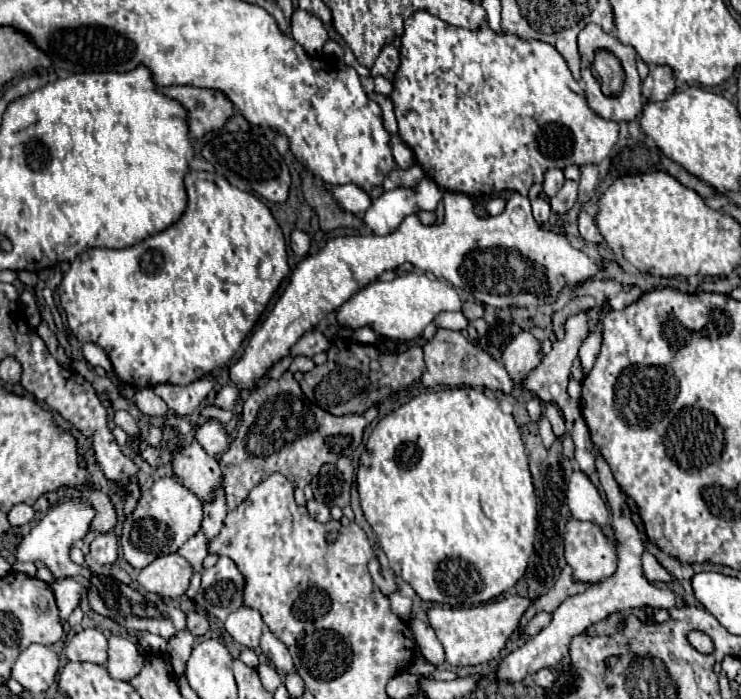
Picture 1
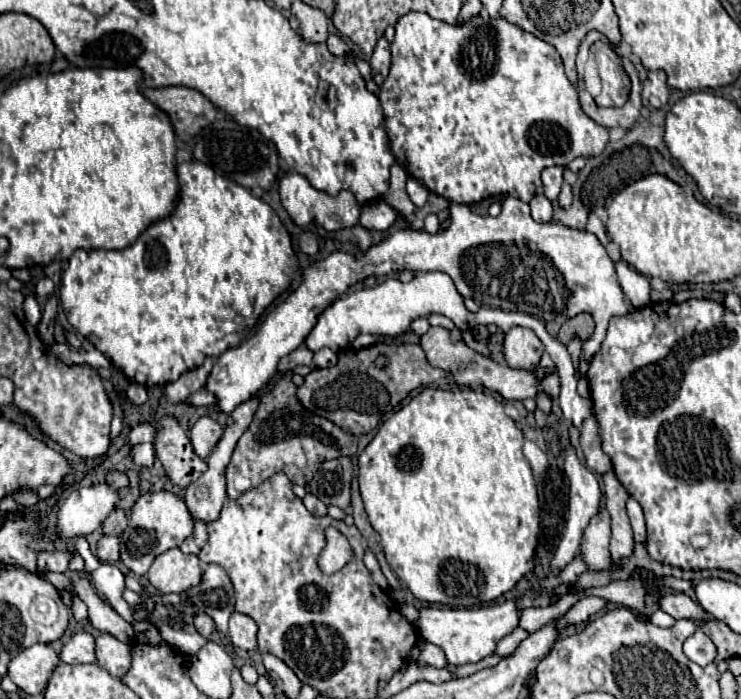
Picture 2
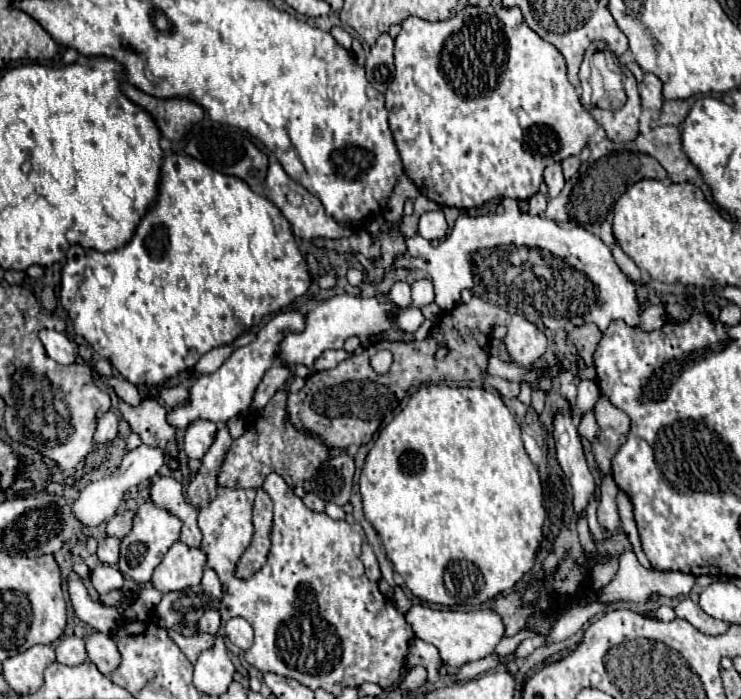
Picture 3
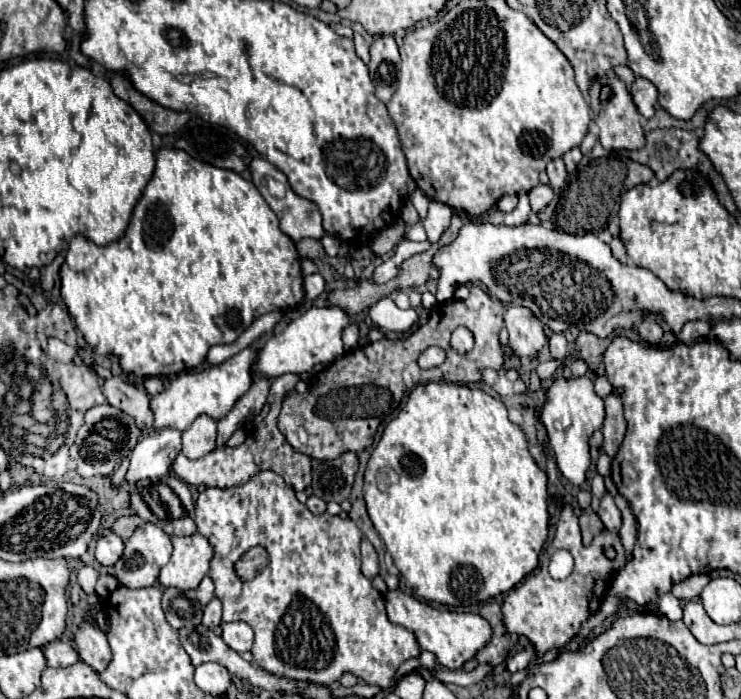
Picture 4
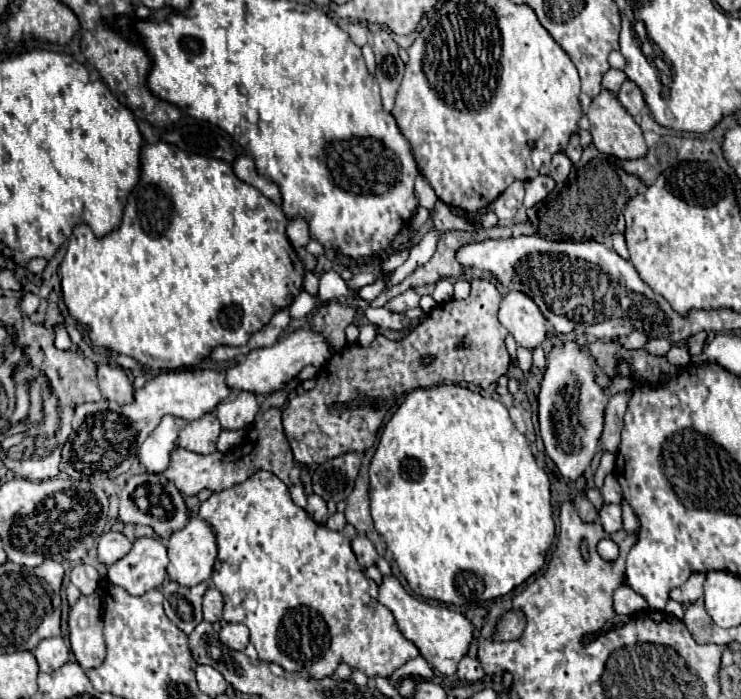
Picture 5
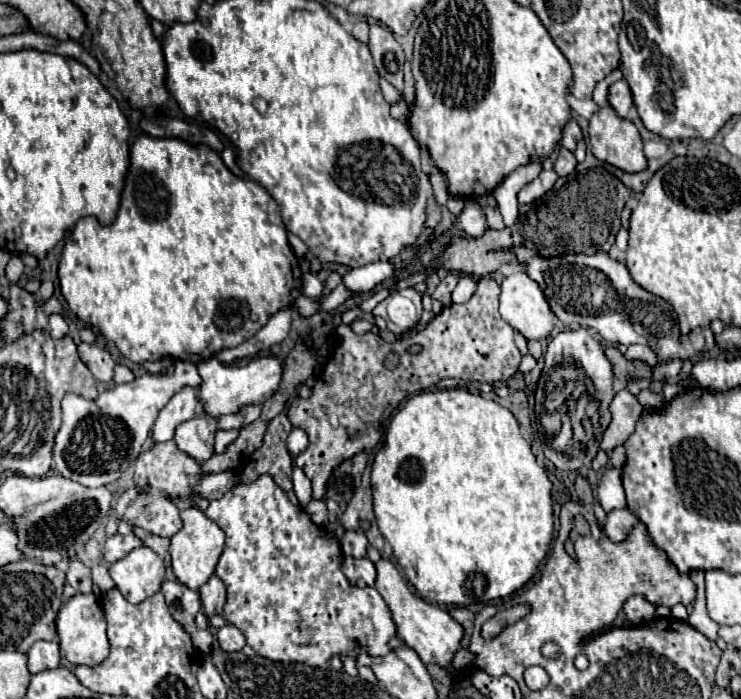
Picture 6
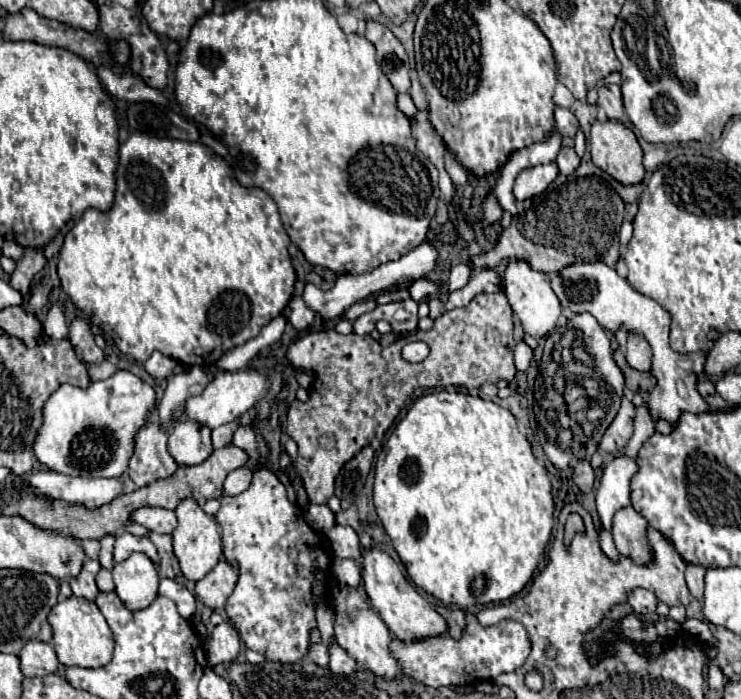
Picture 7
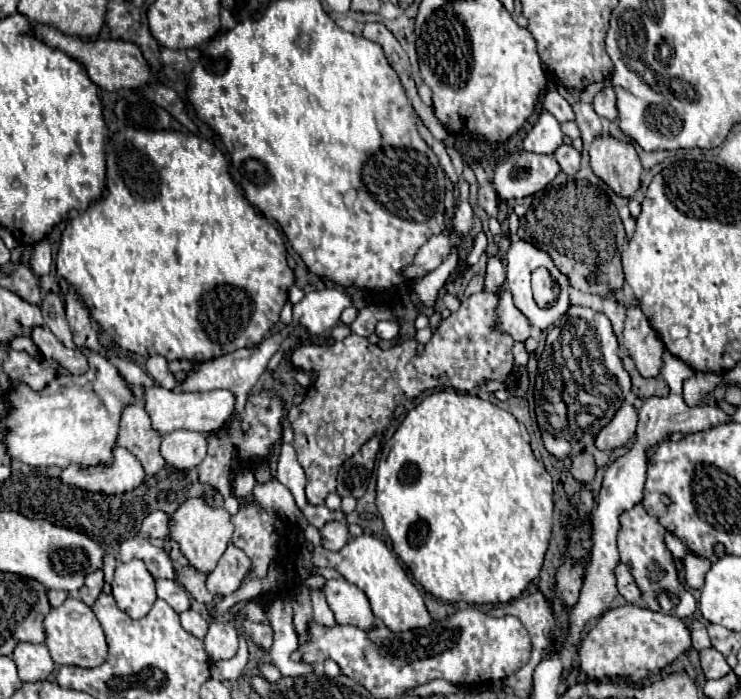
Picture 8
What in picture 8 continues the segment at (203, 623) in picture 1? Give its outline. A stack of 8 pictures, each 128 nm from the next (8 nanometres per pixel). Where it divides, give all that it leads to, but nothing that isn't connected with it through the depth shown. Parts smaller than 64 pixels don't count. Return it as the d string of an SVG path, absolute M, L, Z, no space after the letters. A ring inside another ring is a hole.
M230 544L226 548L226 554L222 554L216 568L208 576L208 582L206 582L208 590L218 596L230 596L232 592L238 590L250 566L252 566L250 558L240 548Z

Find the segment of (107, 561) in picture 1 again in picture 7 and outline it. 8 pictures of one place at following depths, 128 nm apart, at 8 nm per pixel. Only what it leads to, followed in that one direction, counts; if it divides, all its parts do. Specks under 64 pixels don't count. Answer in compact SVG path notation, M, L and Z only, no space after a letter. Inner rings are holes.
M120 532L116 536L116 544L114 544L114 560L124 562L132 552L142 552L154 564L160 564L160 554L158 554L156 546L148 538L138 538L138 536L132 536L128 532Z

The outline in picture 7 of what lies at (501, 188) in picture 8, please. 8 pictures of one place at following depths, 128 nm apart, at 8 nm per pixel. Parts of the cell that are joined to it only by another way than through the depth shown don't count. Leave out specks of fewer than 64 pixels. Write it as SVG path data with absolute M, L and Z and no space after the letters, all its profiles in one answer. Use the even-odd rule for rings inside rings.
M556 162L536 164L532 168L524 168L514 180L514 196L516 200L526 200L536 194L542 194L558 176Z

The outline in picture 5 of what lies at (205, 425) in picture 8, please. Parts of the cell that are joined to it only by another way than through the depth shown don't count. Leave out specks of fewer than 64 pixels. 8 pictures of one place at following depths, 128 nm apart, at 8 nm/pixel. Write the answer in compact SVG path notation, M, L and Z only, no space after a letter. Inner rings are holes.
M302 328L302 330L292 332L290 336L284 336L270 348L252 350L242 364L228 368L224 378L226 378L226 386L234 392L252 392L256 396L260 396L260 394L264 396L264 394L272 394L272 392L280 390L304 366L308 366L308 364L322 366L328 362L328 358L330 358L330 350L328 350L328 344L324 342L324 338L314 334L310 328Z

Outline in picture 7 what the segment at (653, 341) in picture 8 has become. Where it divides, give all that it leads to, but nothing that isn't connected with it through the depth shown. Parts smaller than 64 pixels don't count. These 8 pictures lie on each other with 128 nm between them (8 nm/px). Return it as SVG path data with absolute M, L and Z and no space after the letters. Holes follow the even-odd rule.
M630 332L628 342L626 342L626 360L632 368L640 372L648 372L652 366L652 350L646 338Z

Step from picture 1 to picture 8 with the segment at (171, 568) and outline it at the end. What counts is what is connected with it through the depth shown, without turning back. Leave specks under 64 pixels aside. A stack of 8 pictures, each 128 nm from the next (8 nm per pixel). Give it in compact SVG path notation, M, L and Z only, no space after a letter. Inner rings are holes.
M204 498L186 500L170 518L170 536L178 542L182 554L190 560L196 570L210 572L216 562L224 554L234 534L234 524L230 520L230 512L224 508L212 508Z

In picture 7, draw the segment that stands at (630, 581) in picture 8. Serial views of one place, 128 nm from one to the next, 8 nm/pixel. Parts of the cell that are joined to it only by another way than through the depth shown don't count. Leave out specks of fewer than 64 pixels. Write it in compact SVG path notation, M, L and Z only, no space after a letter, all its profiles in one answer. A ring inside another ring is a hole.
M600 530L600 548L602 552L612 560L612 562L618 562L620 560L620 552L616 550L614 542L612 542L612 536L606 532L606 530ZM634 588L634 590L630 592L630 596L628 596L628 602L630 602L630 606L634 608L636 614L646 616L646 614L654 614L656 604L658 604L658 598L656 598L656 594L650 592L650 590Z

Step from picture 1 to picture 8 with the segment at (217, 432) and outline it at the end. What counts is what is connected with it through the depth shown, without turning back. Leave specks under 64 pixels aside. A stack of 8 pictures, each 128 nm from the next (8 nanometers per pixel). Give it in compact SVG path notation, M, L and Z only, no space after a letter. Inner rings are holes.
M174 430L162 436L160 454L168 466L178 470L192 470L206 456L206 436L202 432Z

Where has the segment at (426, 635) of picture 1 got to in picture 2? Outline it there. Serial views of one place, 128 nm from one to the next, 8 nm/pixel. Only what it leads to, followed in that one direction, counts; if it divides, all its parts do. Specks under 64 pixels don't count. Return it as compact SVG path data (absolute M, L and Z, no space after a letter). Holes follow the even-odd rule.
M424 640L424 648L420 652L420 658L418 658L418 664L420 666L432 666L432 668L446 668L448 662L446 662L446 656L442 654L442 650L430 642Z

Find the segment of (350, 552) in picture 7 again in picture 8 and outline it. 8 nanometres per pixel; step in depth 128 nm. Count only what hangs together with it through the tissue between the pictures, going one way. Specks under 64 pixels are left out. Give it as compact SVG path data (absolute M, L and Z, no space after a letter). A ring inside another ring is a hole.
M336 520L326 522L320 528L320 536L322 536L322 546L328 550L340 550L350 538L346 524L342 526L342 522L336 522Z

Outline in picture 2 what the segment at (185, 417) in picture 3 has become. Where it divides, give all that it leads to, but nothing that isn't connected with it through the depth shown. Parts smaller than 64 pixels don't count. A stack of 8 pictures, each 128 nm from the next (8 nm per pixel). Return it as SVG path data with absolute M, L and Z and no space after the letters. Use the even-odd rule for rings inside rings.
M512 196L503 200L502 214L496 218L478 216L470 212L468 206L456 202L450 204L450 212L450 228L434 236L410 228L394 230L360 258L334 252L306 268L300 286L266 316L256 334L216 358L206 390L216 398L218 414L232 414L236 406L260 392L260 388L274 376L278 360L306 340L318 310L324 310L338 294L348 290L350 284L362 282L362 278L372 274L388 276L402 270L446 272L462 296L474 298L478 304L490 308L520 310L542 318L544 322L574 318L588 312L596 322L594 336L584 344L588 360L598 352L610 318L632 312L632 304L626 300L618 284L614 262L608 258L606 248L594 234L568 228L556 220L536 222L530 216L529 204Z

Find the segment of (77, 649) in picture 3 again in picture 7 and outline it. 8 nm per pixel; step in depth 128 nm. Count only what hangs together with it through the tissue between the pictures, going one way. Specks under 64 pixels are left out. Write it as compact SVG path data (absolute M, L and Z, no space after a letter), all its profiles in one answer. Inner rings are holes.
M30 640L18 654L20 670L24 676L48 676L58 670L58 658L54 648L46 642Z

